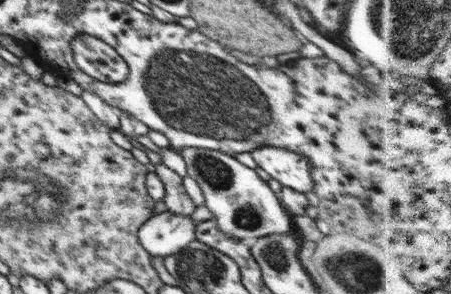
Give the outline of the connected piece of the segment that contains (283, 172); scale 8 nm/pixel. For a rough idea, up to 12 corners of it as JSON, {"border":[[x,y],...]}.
{"border":[[275,146],[254,149],[258,167],[282,186],[314,190],[304,156]]}

